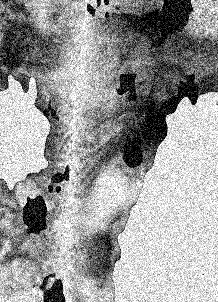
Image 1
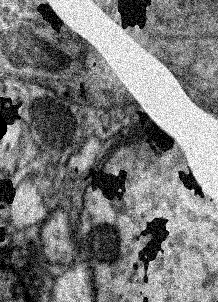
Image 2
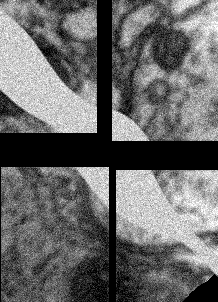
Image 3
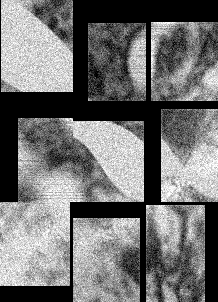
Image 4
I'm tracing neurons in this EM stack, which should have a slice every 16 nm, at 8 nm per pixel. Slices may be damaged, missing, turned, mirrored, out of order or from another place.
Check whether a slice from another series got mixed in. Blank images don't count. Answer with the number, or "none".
none

